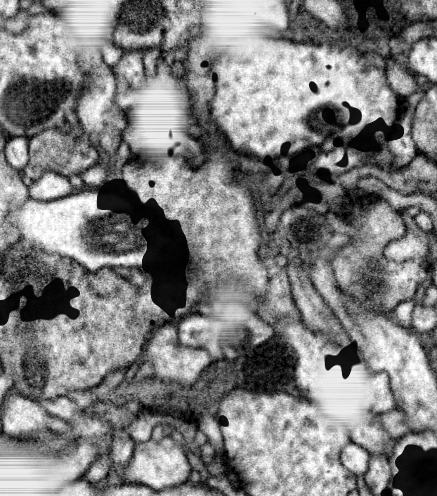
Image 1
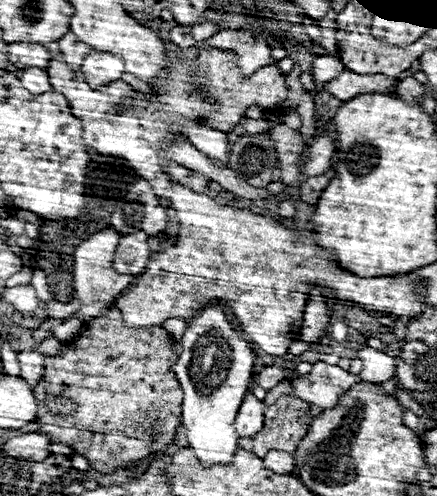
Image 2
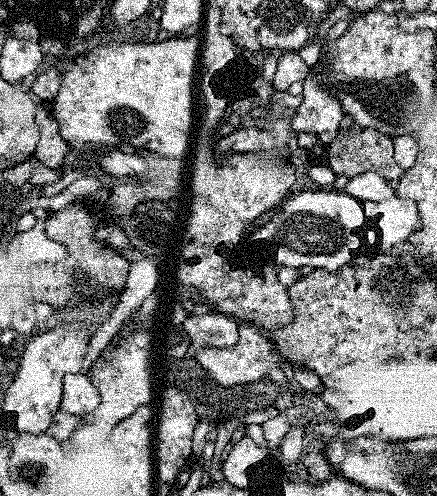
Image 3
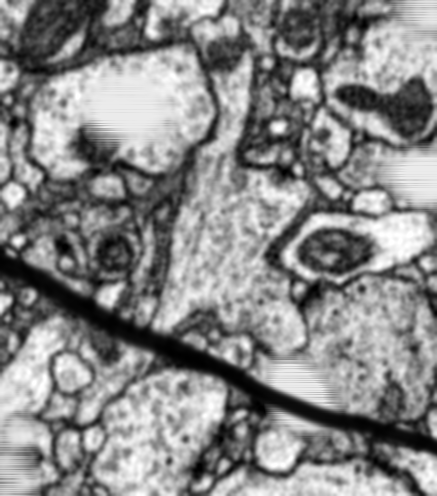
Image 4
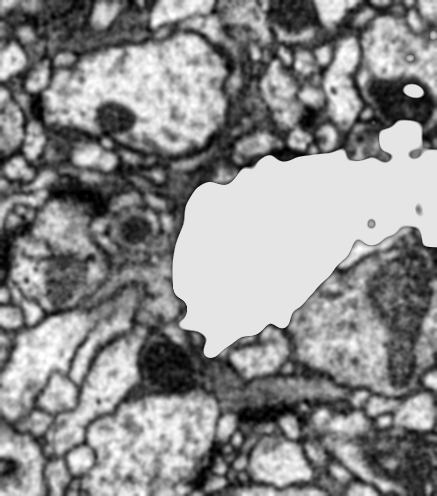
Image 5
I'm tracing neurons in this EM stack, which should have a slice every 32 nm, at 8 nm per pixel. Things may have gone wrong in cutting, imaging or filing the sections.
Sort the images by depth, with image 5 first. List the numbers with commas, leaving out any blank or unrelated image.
5, 1, 3, 2, 4

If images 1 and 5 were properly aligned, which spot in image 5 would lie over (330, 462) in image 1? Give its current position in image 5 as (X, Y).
(106, 462)

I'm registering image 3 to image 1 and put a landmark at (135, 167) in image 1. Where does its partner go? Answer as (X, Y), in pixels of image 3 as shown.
(281, 166)

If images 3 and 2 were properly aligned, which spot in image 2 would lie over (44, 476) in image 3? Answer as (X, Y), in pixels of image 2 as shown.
(28, 19)

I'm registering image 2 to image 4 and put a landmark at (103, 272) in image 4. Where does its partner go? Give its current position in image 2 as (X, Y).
(237, 144)

